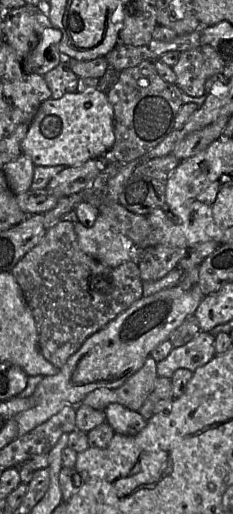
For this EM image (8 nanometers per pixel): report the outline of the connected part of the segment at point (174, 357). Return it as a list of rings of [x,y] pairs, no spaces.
[[[200,331],[183,346],[173,347],[165,359],[157,362],[157,375],[170,379],[179,368],[186,368],[194,372],[216,355],[214,343],[213,334]]]

